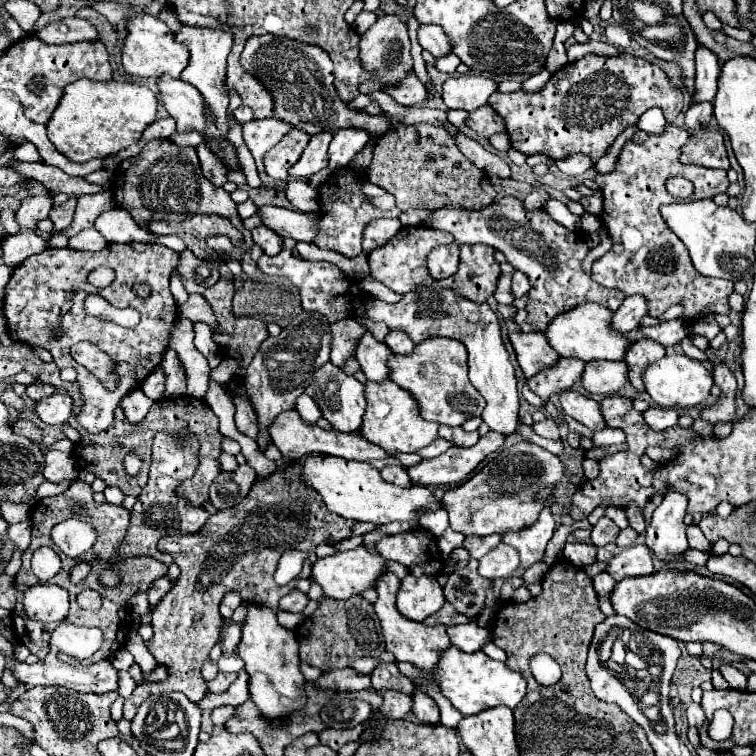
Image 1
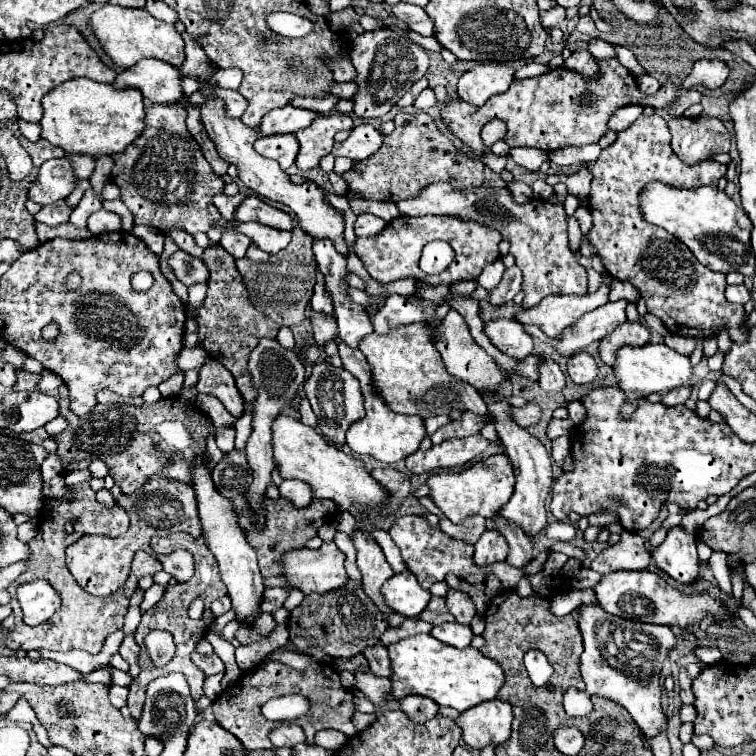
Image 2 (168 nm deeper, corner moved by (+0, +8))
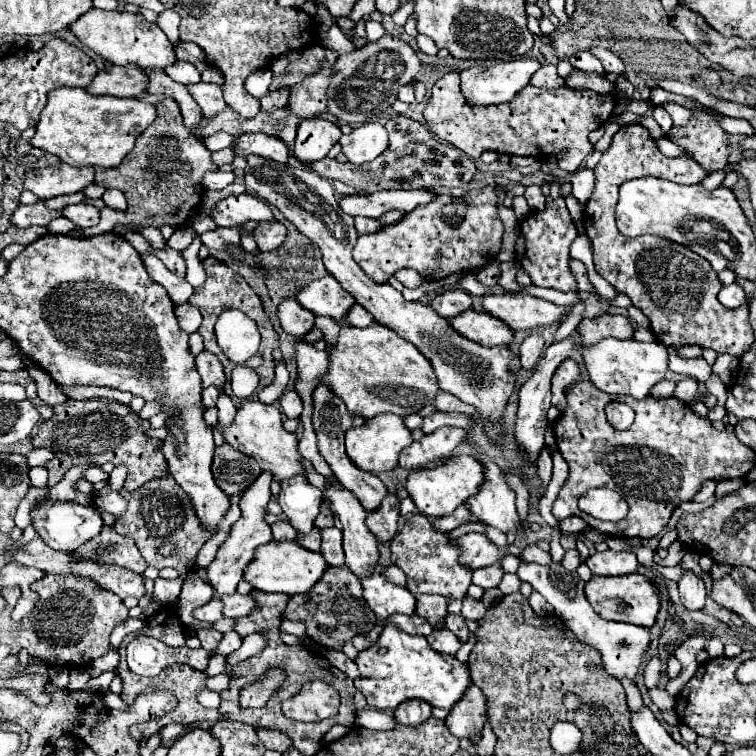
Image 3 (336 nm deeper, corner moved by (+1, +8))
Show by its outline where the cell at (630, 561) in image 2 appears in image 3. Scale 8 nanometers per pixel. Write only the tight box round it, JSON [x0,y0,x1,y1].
[586,551,638,575]

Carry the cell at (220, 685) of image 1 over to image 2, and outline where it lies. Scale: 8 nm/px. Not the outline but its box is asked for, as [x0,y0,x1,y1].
[191,653,225,677]

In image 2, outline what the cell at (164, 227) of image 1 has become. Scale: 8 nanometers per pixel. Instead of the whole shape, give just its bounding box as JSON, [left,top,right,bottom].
[165,227,279,401]

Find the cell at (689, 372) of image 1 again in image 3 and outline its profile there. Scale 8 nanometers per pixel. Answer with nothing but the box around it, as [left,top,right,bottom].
[580,339,668,399]

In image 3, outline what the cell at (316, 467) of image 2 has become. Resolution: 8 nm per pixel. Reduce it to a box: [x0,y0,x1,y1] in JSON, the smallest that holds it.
[222,401,304,481]

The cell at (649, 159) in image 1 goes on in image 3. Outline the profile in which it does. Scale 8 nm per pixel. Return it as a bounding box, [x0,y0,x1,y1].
[582,125,754,357]

